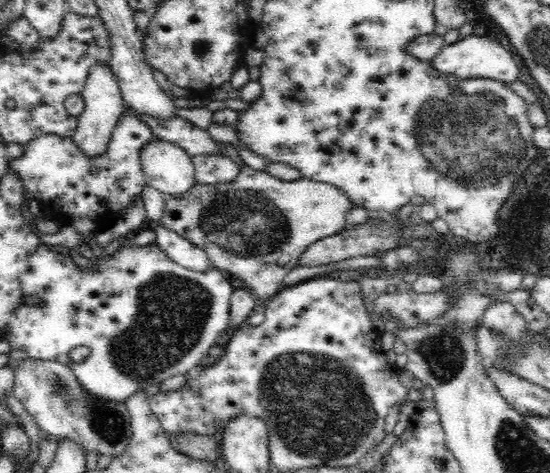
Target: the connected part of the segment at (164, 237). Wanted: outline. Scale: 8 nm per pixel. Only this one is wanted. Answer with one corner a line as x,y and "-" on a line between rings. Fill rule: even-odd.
160,226
153,231
156,234
156,247
176,265
194,270
196,273
204,273
204,271
213,268
205,252
184,237

